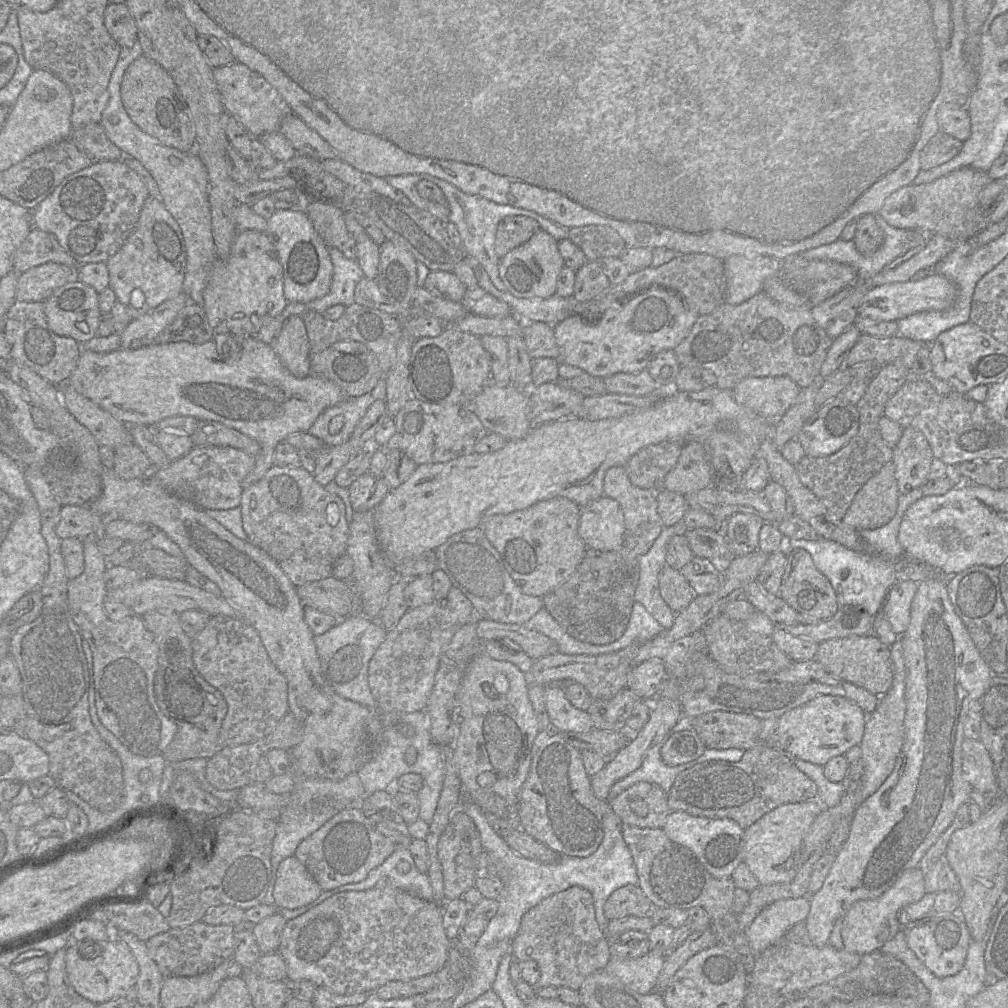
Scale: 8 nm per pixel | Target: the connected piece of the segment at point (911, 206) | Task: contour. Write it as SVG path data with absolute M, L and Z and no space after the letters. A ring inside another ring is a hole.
M961 168L931 183L910 185L891 194L879 215L892 227L923 231L930 235L949 236L967 242L973 238L973 209L978 206L979 195L990 182L988 174L973 168Z

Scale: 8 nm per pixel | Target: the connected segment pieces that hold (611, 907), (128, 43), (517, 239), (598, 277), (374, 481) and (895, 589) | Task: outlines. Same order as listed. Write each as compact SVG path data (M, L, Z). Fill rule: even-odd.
M633 884L613 891L604 904L604 914L609 921L626 916L647 916L653 909L642 889Z
M124 3L108 4L103 21L109 35L122 47L131 47L137 41L135 21Z
M527 216L503 218L498 223L495 237L495 252L498 258L528 241L539 229L537 221Z
M588 261L576 271L572 298L576 302L594 300L604 293L610 282L598 261Z
M370 472L358 477L347 489L354 512L373 511L390 491L390 487L383 476L374 476Z
M906 580L897 581L889 590L881 612L887 618L893 632L902 636L910 622L911 605L918 583Z

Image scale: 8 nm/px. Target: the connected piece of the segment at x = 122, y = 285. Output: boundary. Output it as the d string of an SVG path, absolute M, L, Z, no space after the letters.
M149 196L143 204L135 229L118 252L106 262L109 272L108 287L115 293L117 301L126 306L130 317L132 319L139 318L164 301L183 293L186 259L185 242L178 223L161 201Z

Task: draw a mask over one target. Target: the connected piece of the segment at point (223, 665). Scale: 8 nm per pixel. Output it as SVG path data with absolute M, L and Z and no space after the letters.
M214 615L191 640L191 646L197 671L222 693L228 706L220 728L220 745L246 744L270 734L289 712L288 686L271 662L258 632L240 617Z

